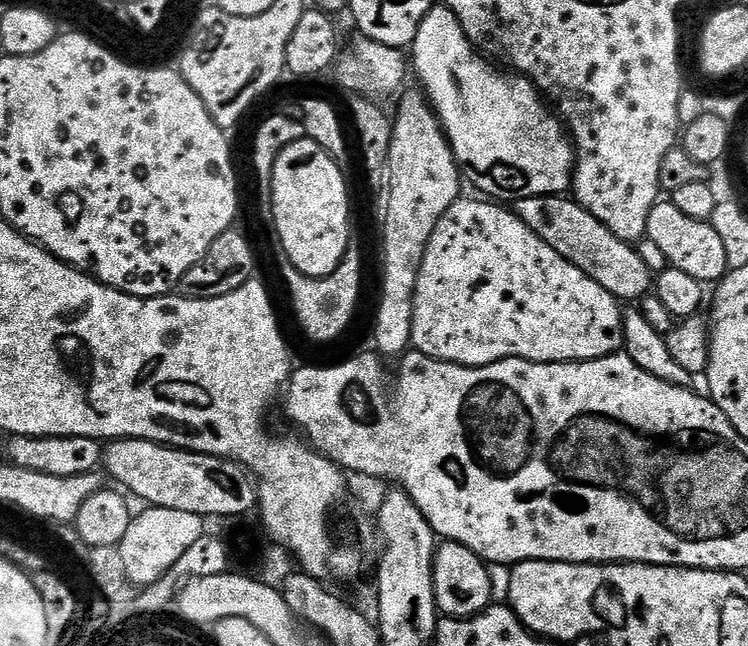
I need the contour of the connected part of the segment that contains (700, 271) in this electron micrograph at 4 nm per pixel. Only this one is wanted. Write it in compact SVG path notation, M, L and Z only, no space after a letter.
M658 202L650 210L646 240L662 250L671 267L690 274L690 278L695 280L719 282L730 271L726 258L726 246L722 244L718 230L714 230L707 220L687 217L686 214L682 214L682 210L678 210L670 202Z

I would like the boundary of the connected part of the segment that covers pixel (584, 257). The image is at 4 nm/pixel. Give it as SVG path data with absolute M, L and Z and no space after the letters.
M563 195L517 199L514 211L532 232L538 234L552 249L562 254L572 265L578 266L616 299L627 302L651 293L654 274L639 251L627 241L617 238L575 199Z

